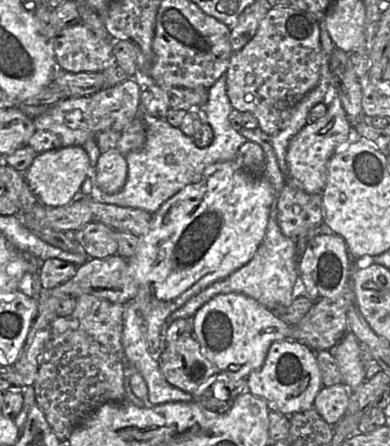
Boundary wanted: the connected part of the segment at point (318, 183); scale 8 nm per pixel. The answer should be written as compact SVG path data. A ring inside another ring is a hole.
M331 86L327 93L328 99L323 102L328 106L324 117L316 122L307 123L289 142L286 161L289 175L285 180L293 180L302 190L309 194L321 194L327 179L327 168L330 158L344 147L349 140L357 138L357 133L352 128L341 99L335 88Z

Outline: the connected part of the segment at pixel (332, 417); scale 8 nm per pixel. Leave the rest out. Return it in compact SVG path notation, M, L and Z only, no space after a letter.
M345 384L322 387L314 400L314 409L331 426L335 426L346 414L350 391Z

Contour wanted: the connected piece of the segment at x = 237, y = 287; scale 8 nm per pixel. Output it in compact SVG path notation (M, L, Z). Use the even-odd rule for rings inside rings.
M275 200L271 206L264 239L253 258L228 277L212 283L191 297L184 305L169 315L166 325L168 327L169 324L179 318L191 318L192 320L199 308L219 294L241 293L255 299L269 310L289 306L294 298L306 295L304 293L304 286L300 282L298 261L294 239L283 235L278 226Z

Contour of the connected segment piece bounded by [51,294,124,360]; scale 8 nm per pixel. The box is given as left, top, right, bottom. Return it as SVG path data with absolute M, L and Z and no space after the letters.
M81 295L76 299L73 313L67 317L57 317L52 324L51 334L60 335L68 330L84 330L109 353L124 360L121 344L124 307L119 303Z

